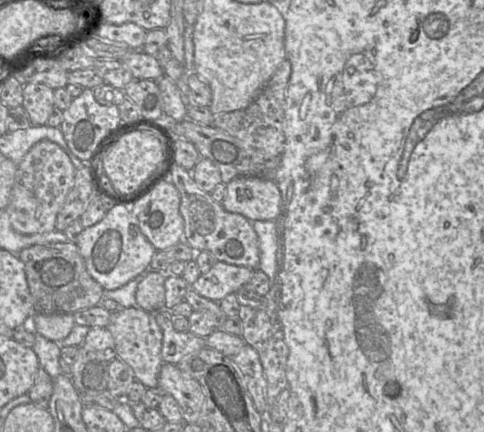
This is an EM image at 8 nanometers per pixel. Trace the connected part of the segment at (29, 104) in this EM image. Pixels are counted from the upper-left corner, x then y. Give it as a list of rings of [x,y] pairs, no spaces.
[[[24,83],[22,105],[32,125],[45,125],[55,106],[54,89],[42,83]]]

